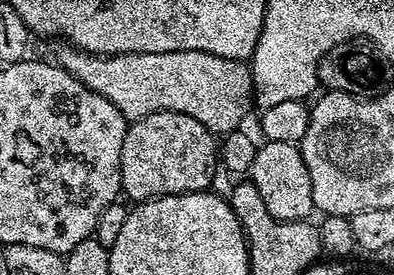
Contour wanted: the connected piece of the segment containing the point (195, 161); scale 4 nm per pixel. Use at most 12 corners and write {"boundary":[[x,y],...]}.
{"boundary":[[196,117],[127,126],[122,195],[204,191],[219,144]]}

